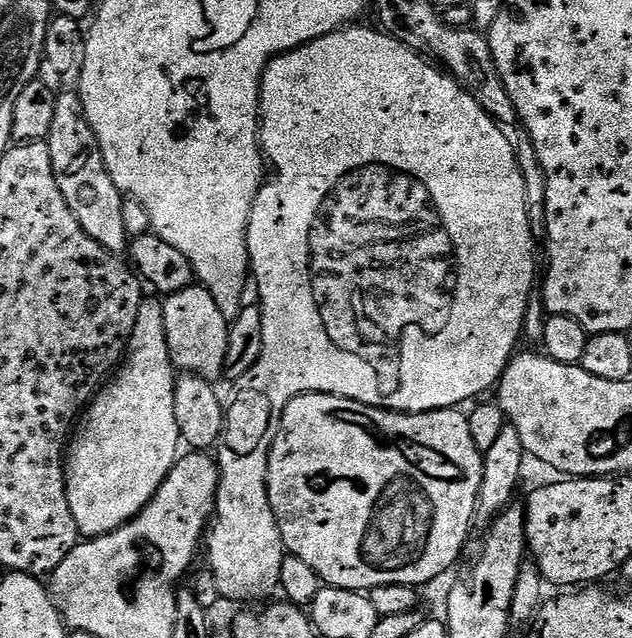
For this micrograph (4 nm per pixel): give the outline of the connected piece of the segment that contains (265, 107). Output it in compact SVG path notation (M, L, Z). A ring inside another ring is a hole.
M351 25L351 26L349 26L349 27L341 27L341 28L340 28L340 29L339 29L339 30L338 30L338 31L333 31L333 32L332 32L332 33L328 33L328 34L327 34L327 35L325 35L325 36L324 36L324 37L320 37L320 38L319 38L319 39L313 39L313 40L312 40L312 42L311 42L311 43L306 43L306 44L305 44L305 45L304 45L304 46L303 46L303 47L297 47L297 48L296 48L296 49L292 49L292 50L291 50L291 51L286 51L286 52L284 52L284 54L283 54L283 55L275 55L275 56L274 56L274 58L273 58L273 59L271 59L271 60L270 60L270 63L269 63L269 64L268 64L268 66L267 66L267 67L266 67L266 71L265 71L265 72L264 72L264 74L262 74L262 97L261 97L261 100L260 100L260 142L261 142L261 144L262 144L262 149L263 149L263 152L264 152L264 155L265 155L265 158L266 158L266 159L267 159L267 160L269 160L269 162L270 162L270 159L271 159L271 161L272 161L272 162L274 162L274 176L272 176L272 177L271 177L271 179L270 179L270 176L269 176L269 178L267 178L267 179L266 179L266 180L265 180L265 182L263 182L263 184L262 184L262 188L261 188L261 189L260 189L260 190L258 190L258 196L257 196L257 197L256 197L256 201L255 201L255 202L254 202L254 204L253 204L253 205L252 205L252 213L251 213L251 214L250 214L250 220L249 220L249 221L248 221L248 229L247 229L247 230L246 230L246 248L247 248L247 249L248 249L248 253L249 253L249 254L250 254L250 269L251 269L251 272L252 272L252 279L253 279L253 282L254 282L254 279L255 279L255 281L256 281L256 282L258 282L258 298L256 298L256 299L257 299L257 302L258 302L258 303L259 303L259 304L260 304L260 308L261 308L261 311L262 311L262 319L263 319L263 352L262 352L262 353L260 353L260 357L259 357L259 360L258 360L258 361L256 361L256 363L255 363L255 365L254 365L254 367L253 367L253 368L252 368L252 369L248 369L248 373L244 373L244 375L243 375L243 376L242 376L242 377L240 377L240 378L239 378L239 379L235 379L235 380L233 380L233 383L232 383L232 387L234 387L234 396L232 396L232 397L231 397L231 399L230 399L230 403L229 403L229 399L228 399L228 402L227 402L227 403L226 403L226 404L225 404L225 407L224 407L224 418L223 418L223 421L222 421L222 438L221 438L221 440L220 440L220 446L219 446L219 447L218 447L218 448L217 448L217 451L216 451L216 462L217 462L217 464L218 464L218 501L217 501L217 504L216 504L216 518L215 518L215 519L214 519L214 520L213 520L213 523L212 523L212 526L211 526L211 527L210 527L210 528L209 528L209 531L208 531L208 547L209 547L209 543L210 543L210 565L208 565L208 571L209 571L209 572L210 572L210 573L211 573L211 574L213 574L213 575L214 575L214 577L215 577L215 579L216 579L216 589L218 589L218 590L219 590L219 593L220 593L220 595L221 595L221 598L222 598L222 599L223 599L223 600L226 600L226 601L227 601L227 599L231 599L231 601L232 601L232 602L234 602L234 603L246 603L246 604L242 604L242 605L258 605L258 604L261 604L261 603L262 603L262 602L263 602L263 601L266 601L266 600L269 600L269 599L270 599L270 598L271 598L271 596L270 596L270 597L269 597L269 595L270 595L270 594L272 594L272 593L273 593L273 591L275 591L275 592L277 592L277 591L278 591L278 590L279 590L279 585L278 585L278 582L279 582L279 581L280 581L280 565L284 565L284 561L285 561L285 560L286 560L286 557L287 557L287 554L288 554L288 552L287 552L287 550L286 550L286 547L285 547L285 546L284 546L284 545L283 545L283 544L282 544L282 534L281 534L281 533L280 533L280 529L279 529L279 528L278 528L278 522L277 522L277 521L276 521L276 517L275 517L275 516L274 516L274 514L273 514L273 513L272 513L272 505L271 505L271 504L270 504L270 498L269 498L269 497L268 497L268 489L267 489L267 488L266 488L266 474L267 474L267 473L268 473L268 461L269 461L269 460L270 460L270 450L271 450L271 449L272 449L272 445L273 445L273 444L274 444L274 442L275 442L275 441L276 441L276 433L277 433L277 432L278 432L278 430L279 430L279 429L280 429L280 421L281 421L281 420L282 420L282 414L283 414L283 413L284 413L284 409L285 409L285 408L286 408L286 406L288 406L288 405L289 405L289 403L291 403L291 401L293 401L293 400L294 400L294 398L296 398L296 397L297 397L297 396L298 396L298 395L312 395L312 394L315 394L315 393L317 393L317 394L320 394L320 395L335 395L335 396L336 396L336 397L340 397L340 398L341 398L341 399L351 399L351 400L352 400L352 401L356 401L356 402L357 402L357 403L363 403L363 404L364 404L364 405L368 405L368 406L369 406L369 407L384 407L384 408L386 408L386 410L387 410L387 411L405 411L405 412L407 412L407 413L413 413L413 412L416 412L416 411L445 411L445 410L447 410L447 409L454 409L454 408L457 408L457 407L458 407L458 406L459 406L459 405L462 405L462 404L458 404L458 403L466 403L466 402L468 402L468 401L469 401L469 399L474 399L474 398L475 398L475 399L474 399L474 400L477 400L477 399L478 399L478 398L479 398L479 397L482 397L482 396L478 396L478 397L477 397L477 395L482 395L482 394L484 394L484 393L485 393L485 391L486 391L486 390L488 390L488 389L489 389L489 387L490 387L490 390L491 390L491 388L493 388L493 387L494 387L494 386L495 386L495 384L497 384L497 381L498 381L498 378L500 378L500 376L502 376L502 374L503 374L503 373L504 373L504 369L505 369L505 368L506 368L506 367L507 367L507 365L508 365L508 364L509 364L509 363L510 363L510 360L511 360L511 358L512 358L512 356L513 356L513 355L514 355L514 354L515 354L515 351L516 351L516 348L514 348L514 346L516 346L516 345L517 345L517 343L518 343L518 338L519 338L519 339L520 339L520 340L521 340L521 339L522 339L522 338L523 338L523 335L524 335L524 334L523 334L523 323L524 323L524 321L525 321L525 315L526 315L526 310L527 310L527 309L528 309L528 305L529 305L529 299L530 299L530 296L531 296L531 295L533 295L533 294L535 294L535 291L536 291L536 279L535 279L535 283L534 283L534 244L536 244L536 238L535 238L535 237L534 237L534 235L533 235L533 231L532 231L532 229L531 229L531 228L530 228L530 227L529 227L529 213L528 213L528 209L527 209L527 208L526 208L526 189L525 189L525 179L524 179L524 177L523 177L523 176L522 176L522 173L521 173L521 169L520 169L520 165L519 165L519 164L518 164L518 161L517 161L517 153L516 153L516 152L515 152L515 151L514 151L514 146L513 146L513 145L512 145L512 144L510 144L510 143L509 143L509 141L508 141L508 137L506 137L506 136L505 136L505 135L504 135L504 133L503 133L503 132L502 132L502 127L501 127L501 126L500 126L500 124L499 124L499 123L498 123L498 122L496 122L496 120L494 120L494 119L493 119L493 118L492 118L492 117L488 117L488 113L484 113L484 109L483 109L483 108L482 108L482 106L481 106L481 105L479 105L479 104L478 104L478 102L477 102L477 101L476 101L476 97L472 97L472 96L471 96L471 95L469 95L469 94L468 94L468 93L467 93L467 91L465 91L465 90L464 90L464 88L462 88L462 87L461 87L461 86L460 86L460 85L459 85L459 83L457 83L457 82L456 82L456 81L455 81L455 79L454 79L454 76L453 76L453 75L448 75L448 74L446 74L446 72L445 72L445 70L443 70L443 68L441 68L441 67L439 67L439 66L437 66L437 65L435 65L435 64L433 64L433 63L431 63L431 62L430 62L430 60L429 60L429 59L427 59L427 58L426 58L426 56L425 56L425 55L418 55L418 54L416 54L416 53L415 53L415 51L413 51L413 50L412 50L412 49L408 49L408 45L404 45L404 44L403 44L403 43L402 43L402 42L401 42L401 41L400 41L400 40L399 40L399 39L395 39L395 38L394 38L394 36L393 36L393 35L391 35L391 34L389 34L389 33L387 33L387 32L385 32L385 31L383 31L383 30L381 30L381 29L375 29L375 31L373 31L373 29L372 29L372 28L370 28L370 27L358 27L358 26L362 26L362 25Z

